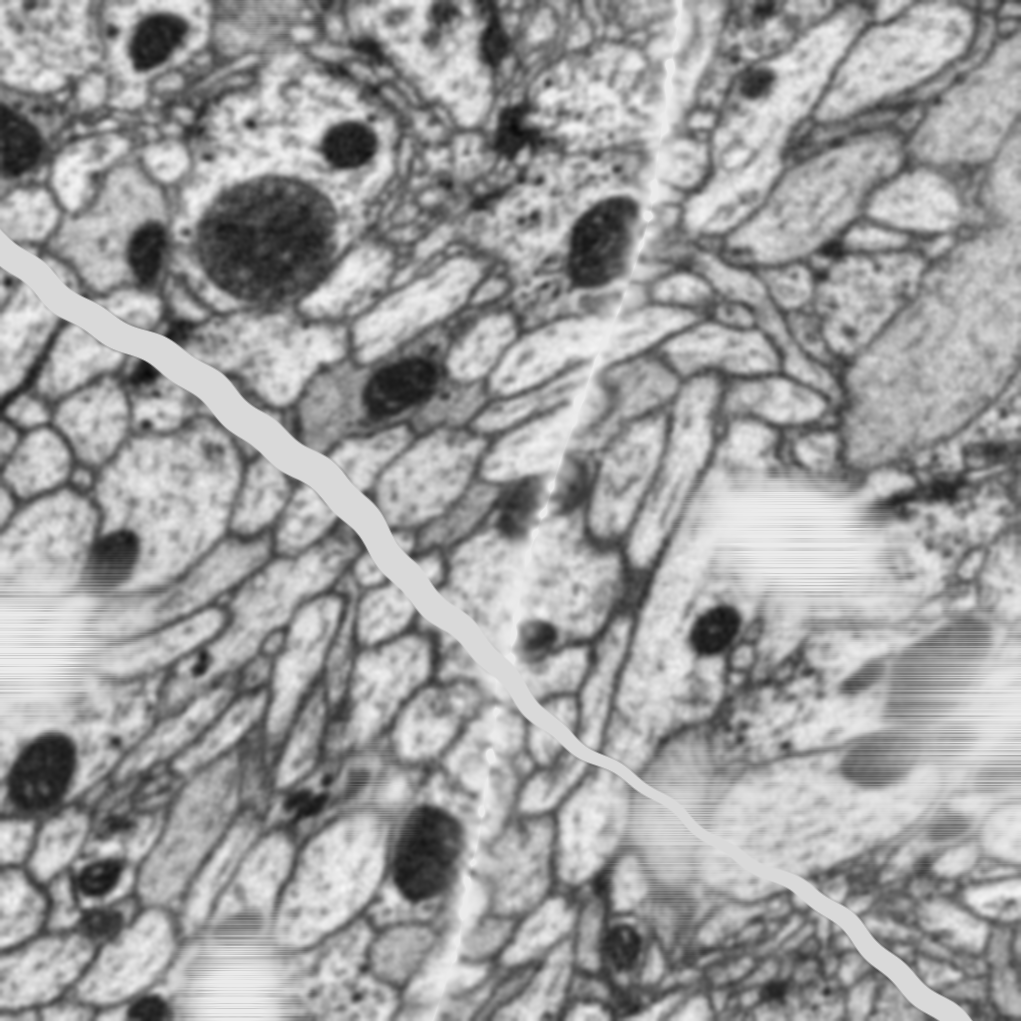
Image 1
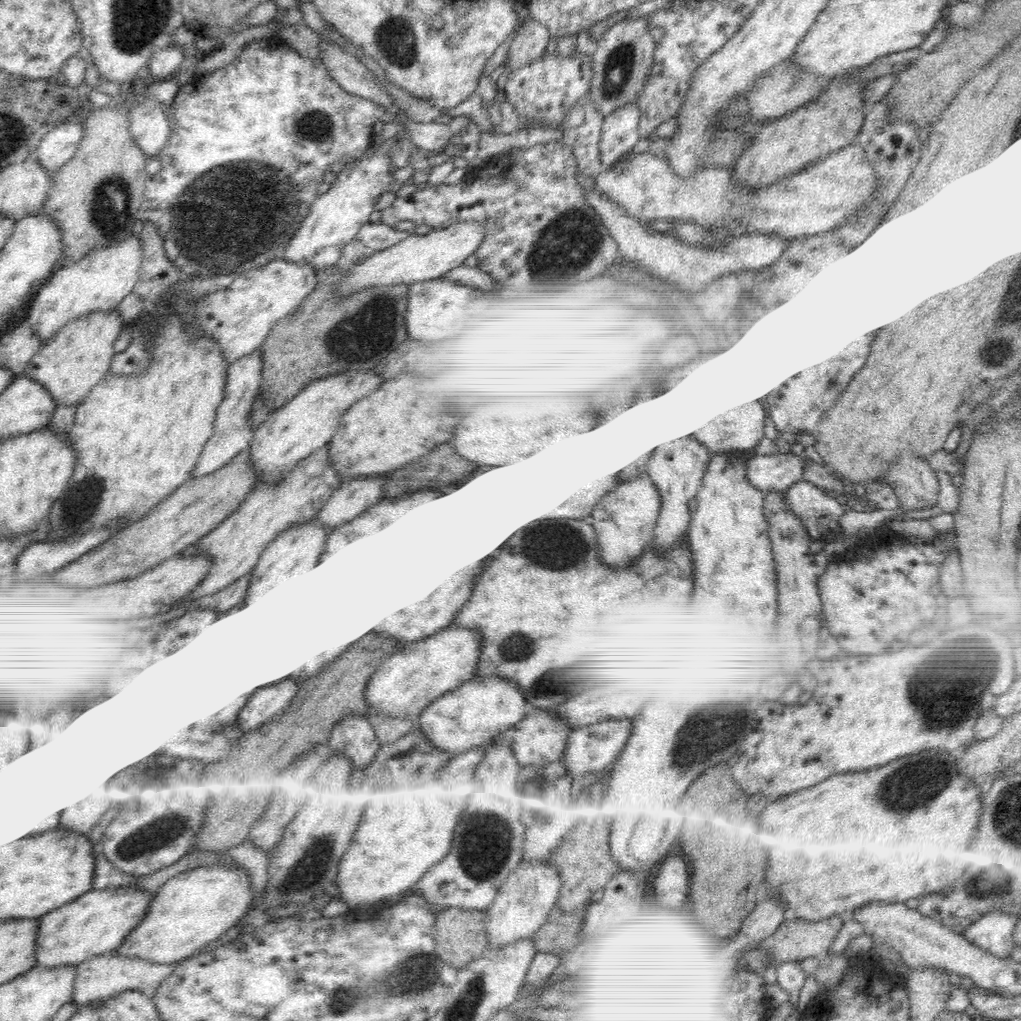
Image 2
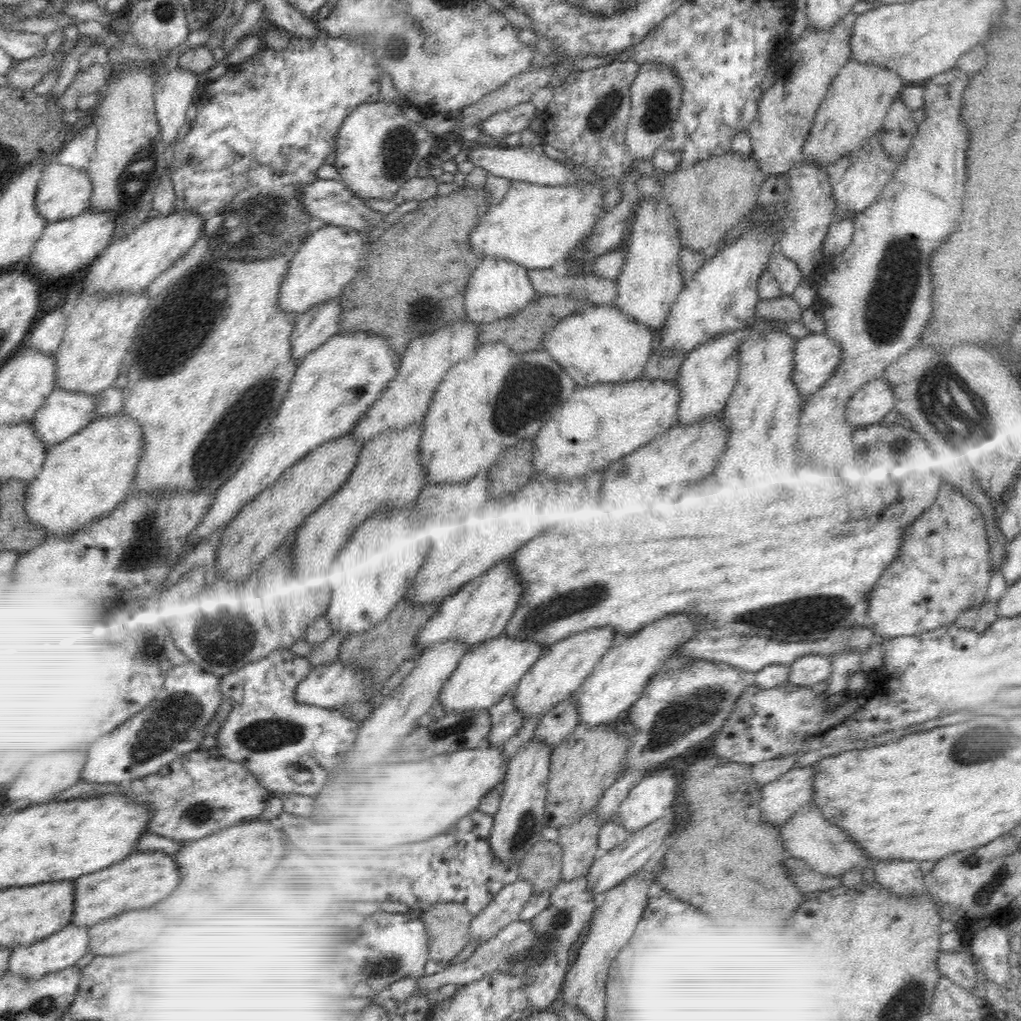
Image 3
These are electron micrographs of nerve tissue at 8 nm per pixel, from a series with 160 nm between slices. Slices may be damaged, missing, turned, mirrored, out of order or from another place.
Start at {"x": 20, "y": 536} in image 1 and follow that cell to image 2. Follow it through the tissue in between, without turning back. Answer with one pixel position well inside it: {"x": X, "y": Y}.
{"x": 13, "y": 494}

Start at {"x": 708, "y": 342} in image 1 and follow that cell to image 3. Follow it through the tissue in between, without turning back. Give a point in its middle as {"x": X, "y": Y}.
{"x": 819, "y": 357}

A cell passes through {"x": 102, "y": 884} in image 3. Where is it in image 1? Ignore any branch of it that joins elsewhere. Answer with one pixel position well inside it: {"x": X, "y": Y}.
{"x": 40, "y": 972}

